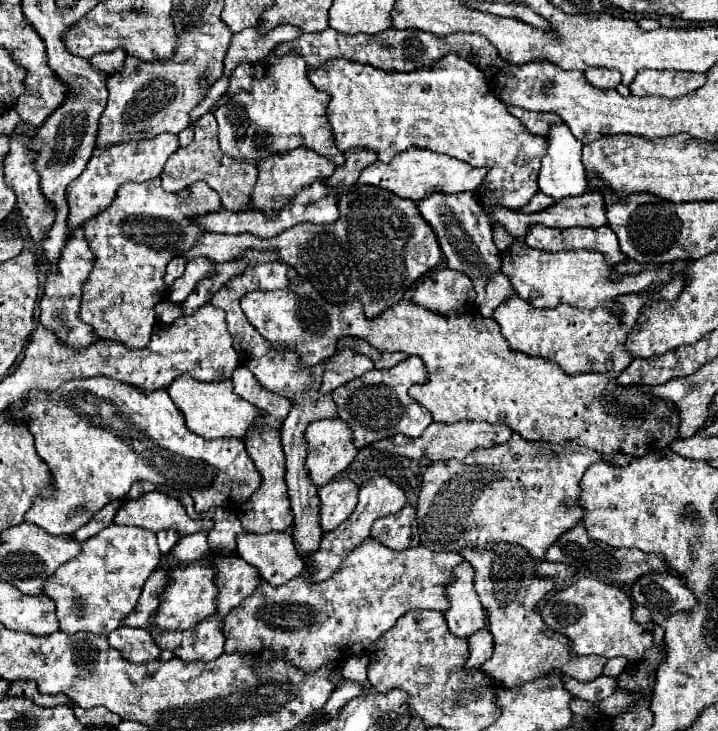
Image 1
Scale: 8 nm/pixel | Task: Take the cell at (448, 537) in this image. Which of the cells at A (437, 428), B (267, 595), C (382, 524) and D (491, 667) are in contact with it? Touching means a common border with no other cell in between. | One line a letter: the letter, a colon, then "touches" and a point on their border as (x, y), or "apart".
A: touches (471, 451)
B: touches (439, 550)
C: touches (417, 525)
D: touches (499, 544)

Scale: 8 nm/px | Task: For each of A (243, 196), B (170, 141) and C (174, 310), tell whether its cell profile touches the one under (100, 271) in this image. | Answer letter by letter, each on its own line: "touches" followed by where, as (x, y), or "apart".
A: touches (209, 187)
B: touches (115, 196)
C: touches (155, 306)

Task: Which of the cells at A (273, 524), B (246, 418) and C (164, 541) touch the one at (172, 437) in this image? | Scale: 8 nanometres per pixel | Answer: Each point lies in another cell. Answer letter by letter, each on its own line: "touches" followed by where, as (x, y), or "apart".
A: touches (255, 469)
B: touches (190, 429)
C: apart

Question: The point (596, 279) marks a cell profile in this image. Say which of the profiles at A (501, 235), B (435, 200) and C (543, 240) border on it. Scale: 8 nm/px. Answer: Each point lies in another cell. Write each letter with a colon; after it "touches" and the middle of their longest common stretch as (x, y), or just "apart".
A: touches (508, 247)
B: touches (503, 273)
C: touches (569, 250)

